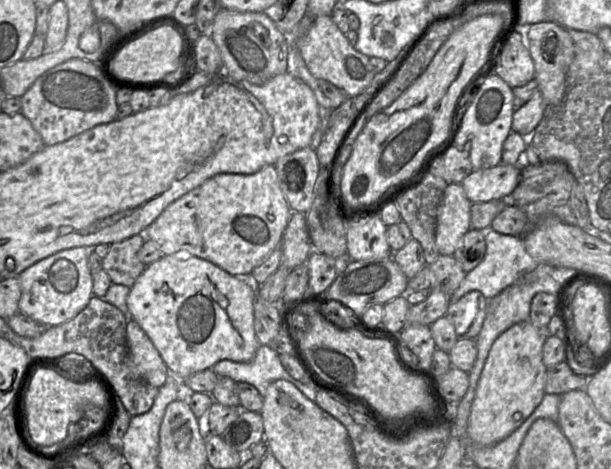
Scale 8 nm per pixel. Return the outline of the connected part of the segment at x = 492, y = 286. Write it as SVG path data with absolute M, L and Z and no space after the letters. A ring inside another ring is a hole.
M491 228L484 231L484 235L486 243L484 258L466 274L460 286L450 296L450 303L459 300L473 290L481 292L488 300L492 299L539 265L526 251L523 237L504 235Z

